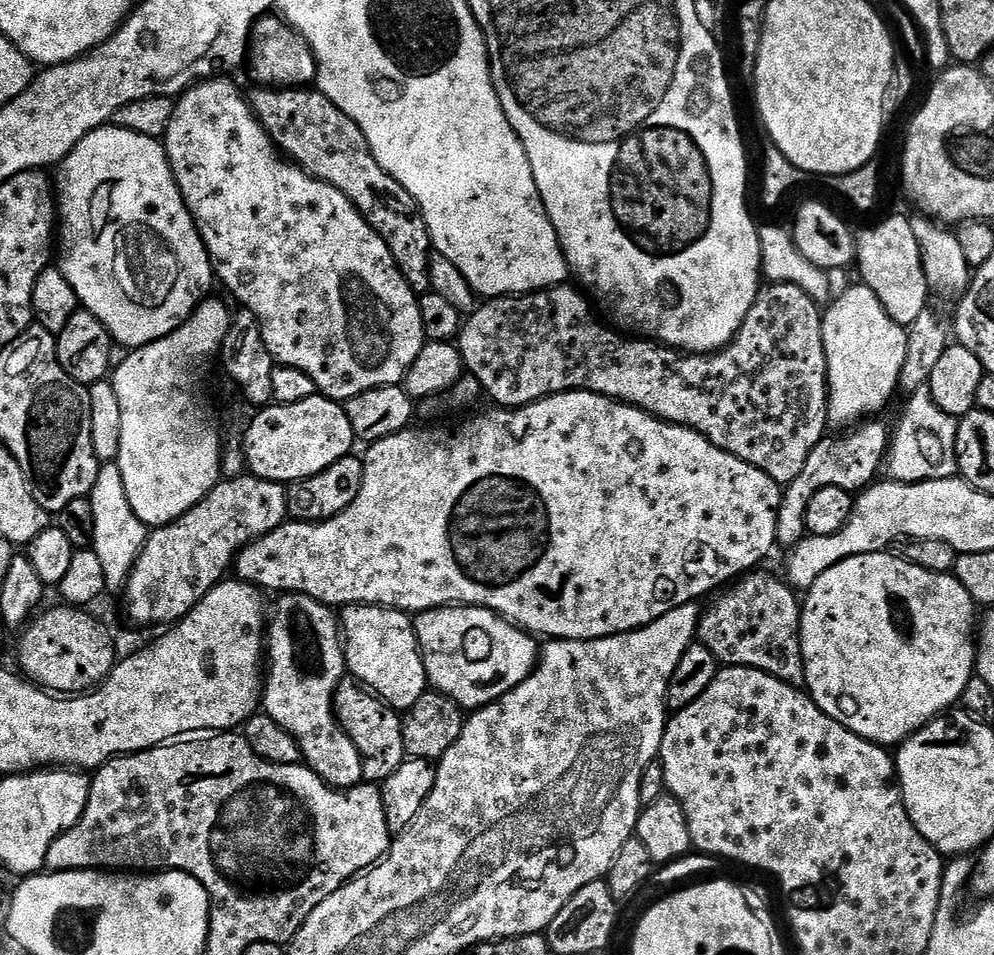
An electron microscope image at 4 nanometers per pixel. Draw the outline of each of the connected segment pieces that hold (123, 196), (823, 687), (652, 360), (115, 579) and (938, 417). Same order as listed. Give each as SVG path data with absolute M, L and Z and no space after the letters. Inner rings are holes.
M95 128L90 134L86 134L86 138L82 138L82 142L78 142L78 146L74 146L74 150L70 150L66 159L60 161L58 171L60 173L54 176L54 192L58 197L58 267L66 282L74 286L74 294L79 298L83 311L94 314L94 318L98 318L98 322L106 326L113 341L124 344L129 349L141 348L150 342L161 340L191 316L200 301L211 293L208 291L211 290L212 284L214 285L212 259L208 257L200 231L192 221L190 210L178 190L172 168L168 164L168 156L164 153L163 143L142 134L134 134L125 128Z
M888 550L867 552L866 554L851 556L834 566L830 566L830 570L826 570L826 574L822 574L807 588L805 596L808 597L803 597L800 610L800 645L802 646L802 655L804 655L804 682L808 695L827 716L834 718L834 722L846 726L854 734L881 746L899 745L907 740L913 732L923 728L925 724L929 724L937 716L947 713L955 705L952 703L955 700L957 703L963 697L966 682L970 682L970 678L974 674L978 647L977 641L974 639L978 605L970 598L966 586L962 586L962 582L958 582L955 575L947 572L922 570L922 566L914 566L909 560L896 554L891 556L890 553L891 551ZM888 596L897 596L908 607L908 612L912 615L912 637L909 640L896 629L896 624L892 621L891 614L888 613Z
M769 283L761 287L748 312L745 314L741 326L736 331L734 339L724 348L711 354L685 354L683 351L661 344L651 338L633 338L628 334L621 334L615 327L607 323L599 324L592 317L588 309L589 301L579 296L569 286L542 288L538 292L526 292L519 296L497 296L481 303L463 321L458 333L458 347L460 356L464 359L467 375L473 376L479 382L481 389L493 400L493 405L502 408L521 408L526 404L533 404L544 396L557 396L559 392L593 392L599 396L609 396L611 400L621 400L623 404L632 404L656 416L659 420L666 420L670 424L682 424L686 428L693 428L702 433L714 446L742 458L742 462L750 462L758 470L762 470L772 480L781 486L786 486L798 474L802 474L802 466L806 466L806 458L810 458L810 450L823 440L829 431L828 422L828 367L826 366L825 350L822 346L822 319L821 309L815 300L796 285L783 283Z
M101 463L90 499L94 506L94 542L91 549L102 561L102 574L106 574L106 589L123 589L148 540L149 529L140 521L138 514L130 510L130 498L126 498L126 486L122 486L119 463Z
M927 385L909 395L902 418L894 428L886 454L887 475L896 481L917 484L920 481L953 479L958 473L956 458L957 419L946 414L933 401Z

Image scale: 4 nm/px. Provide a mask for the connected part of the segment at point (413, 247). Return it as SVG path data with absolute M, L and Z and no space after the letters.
M256 86L253 89L253 92L250 92L252 111L256 113L260 124L268 131L268 135L272 137L281 153L293 164L300 165L314 178L342 190L342 194L346 194L346 198L350 198L352 205L360 211L362 218L366 218L370 227L380 235L382 242L386 242L396 263L396 269L404 275L413 292L423 294L429 291L432 283L428 267L432 261L434 249L418 202L414 202L414 198L410 198L406 189L393 176L386 174L386 170L382 170L382 166L378 166L378 162L358 125L349 116L342 114L342 110L338 110L338 106L334 106L334 102L330 102L330 98L326 98L311 87Z

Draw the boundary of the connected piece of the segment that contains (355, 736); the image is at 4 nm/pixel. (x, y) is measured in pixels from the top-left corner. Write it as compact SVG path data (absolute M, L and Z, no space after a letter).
M352 678L341 680L336 688L336 696L332 699L336 709L336 720L344 728L344 732L358 746L358 754L362 758L364 780L382 782L398 770L398 766L406 759L402 742L401 713L388 707L383 700L369 692L363 684Z

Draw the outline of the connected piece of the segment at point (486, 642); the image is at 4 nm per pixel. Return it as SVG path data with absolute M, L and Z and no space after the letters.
M445 606L443 608L432 608L428 612L421 612L415 617L416 641L420 643L420 653L424 659L426 666L426 674L428 675L428 683L437 692L441 692L444 696L450 697L455 704L459 704L465 710L475 710L484 708L488 704L495 704L497 700L501 700L514 686L518 686L528 675L535 669L538 663L538 644L535 639L524 629L511 624L509 620L505 620L503 616L497 612L491 612L488 608L474 608L471 606Z

